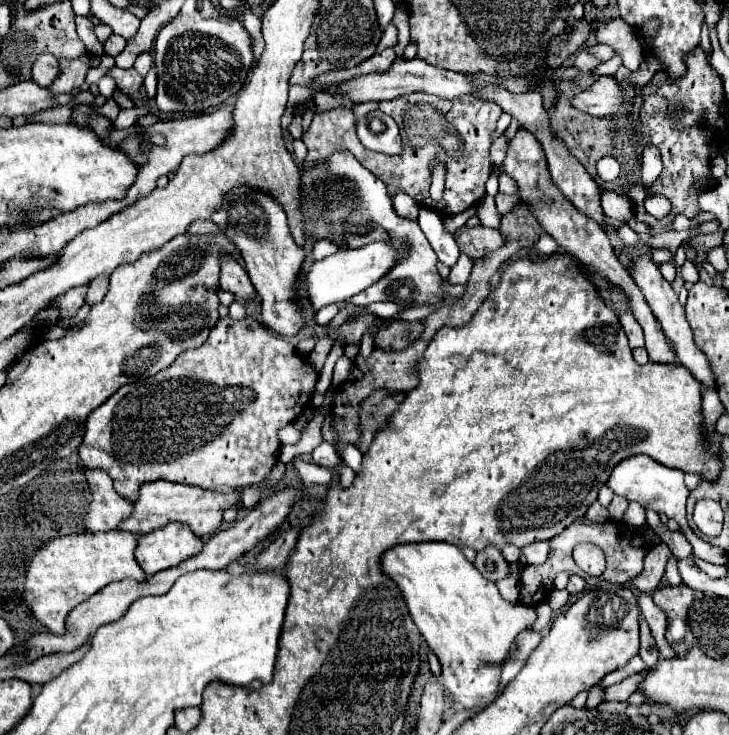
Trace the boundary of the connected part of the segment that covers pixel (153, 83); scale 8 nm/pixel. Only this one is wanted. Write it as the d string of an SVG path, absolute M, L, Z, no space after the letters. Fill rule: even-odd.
M151 68L144 79L144 88L146 89L148 99L153 99L155 97L157 84L157 73L154 68Z

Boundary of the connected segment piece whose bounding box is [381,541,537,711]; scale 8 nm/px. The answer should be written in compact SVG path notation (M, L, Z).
M429 541L429 543L409 543L409 545L399 545L393 547L385 553L381 559L381 569L397 581L401 587L407 609L419 627L423 639L427 641L429 649L437 655L443 673L441 673L441 683L445 691L453 697L453 701L461 703L469 711L481 711L487 705L491 705L499 693L501 685L501 665L505 663L505 657L515 641L515 637L529 629L533 621L537 619L537 613L533 607L525 607L523 603L511 603L501 597L499 589L495 583L487 581L473 563L465 559L459 547L449 545L449 543L439 543L439 541Z

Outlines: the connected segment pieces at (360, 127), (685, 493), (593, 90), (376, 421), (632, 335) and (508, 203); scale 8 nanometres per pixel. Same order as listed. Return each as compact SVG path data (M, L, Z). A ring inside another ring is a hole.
M379 109L377 111L371 111L367 113L365 117L361 117L357 123L357 137L359 141L363 143L363 147L367 147L369 151L377 151L377 153L385 153L385 155L397 155L403 151L403 145L401 145L401 135L399 135L399 127L397 123L381 113ZM373 119L379 119L383 123L383 129L373 133L371 131L371 121Z
M633 455L633 457L623 459L621 463L617 463L613 467L611 477L607 479L607 487L613 493L617 493L617 495L621 495L629 501L637 501L645 509L665 513L667 517L671 517L679 523L683 533L689 533L689 525L687 525L687 519L685 519L685 501L689 497L689 489L683 483L683 471L663 467L661 463L653 461L647 455Z
M599 77L589 89L577 93L571 105L593 117L609 117L619 111L619 103L625 103L625 95L613 77Z
M379 389L361 403L359 417L361 417L363 433L361 433L361 443L357 445L361 451L369 449L375 433L381 429L381 425L387 423L389 415L397 409L401 399L403 399L403 393L385 393L383 389Z
M623 313L621 317L619 317L619 321L621 321L621 327L623 327L623 331L627 333L627 337L629 337L629 347L631 349L635 349L635 347L643 347L643 329L641 329L641 325L635 321L635 317L633 317L633 313Z
M499 193L499 195L495 197L495 201L497 201L499 213L507 213L509 209L511 209L511 211L515 209L515 205L519 203L519 197L517 197L517 195L503 195L503 193Z

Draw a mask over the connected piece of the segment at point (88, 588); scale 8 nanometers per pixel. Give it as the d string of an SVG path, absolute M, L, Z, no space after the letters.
M129 531L113 533L85 533L65 535L49 541L35 553L27 567L25 579L25 605L33 611L53 635L65 633L67 615L91 595L101 591L105 585L123 579L145 579L147 575L139 567L133 551L137 547L137 535Z

